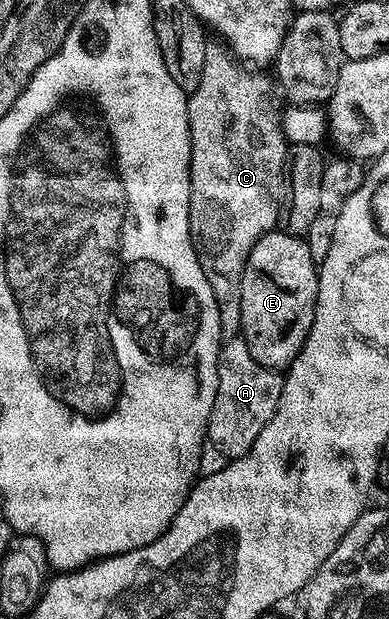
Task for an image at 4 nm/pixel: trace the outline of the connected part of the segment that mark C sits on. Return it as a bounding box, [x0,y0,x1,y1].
[185,39,287,339]

